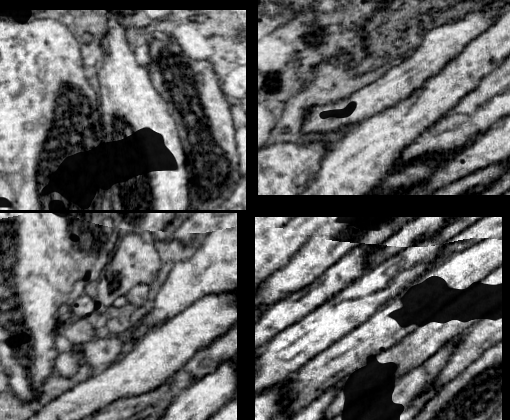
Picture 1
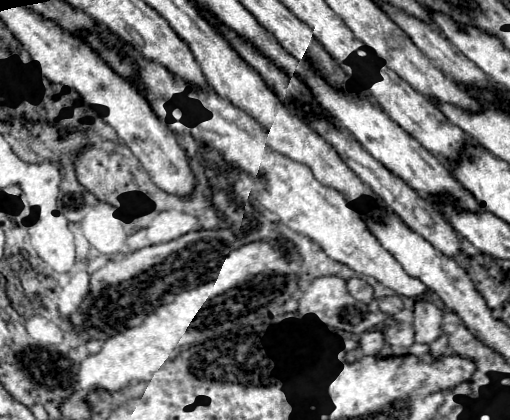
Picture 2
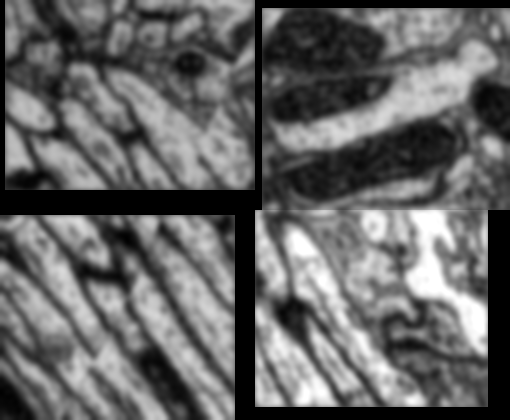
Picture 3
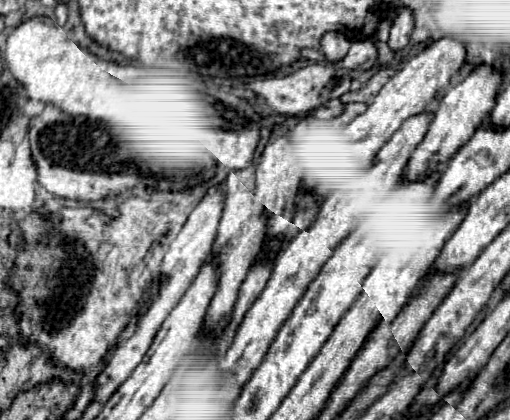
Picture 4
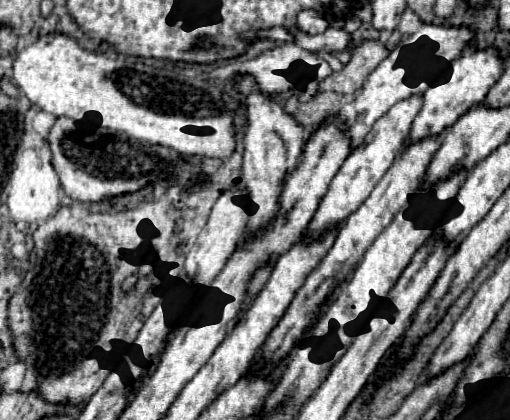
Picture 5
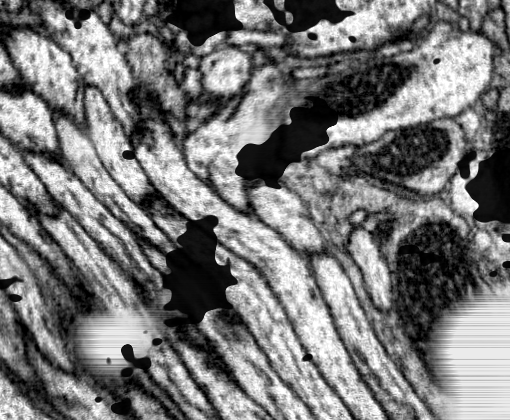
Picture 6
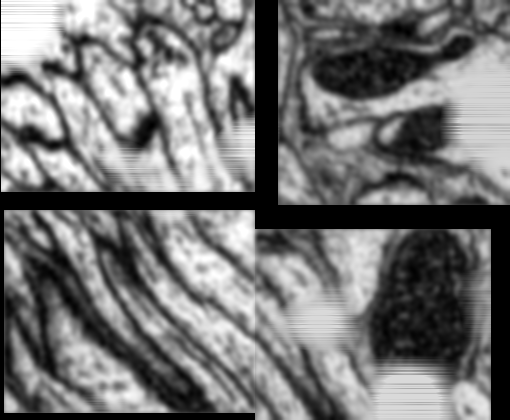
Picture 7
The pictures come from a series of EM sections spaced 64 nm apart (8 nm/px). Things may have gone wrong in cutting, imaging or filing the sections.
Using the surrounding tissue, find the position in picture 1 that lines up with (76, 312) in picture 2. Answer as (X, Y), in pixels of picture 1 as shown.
(174, 34)

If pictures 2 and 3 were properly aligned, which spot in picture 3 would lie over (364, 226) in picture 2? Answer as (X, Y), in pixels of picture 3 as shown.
(162, 149)

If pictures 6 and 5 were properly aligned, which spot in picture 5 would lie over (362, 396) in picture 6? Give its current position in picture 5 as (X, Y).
(157, 387)

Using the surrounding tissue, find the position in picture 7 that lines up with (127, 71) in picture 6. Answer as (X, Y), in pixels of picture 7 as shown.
(135, 24)

